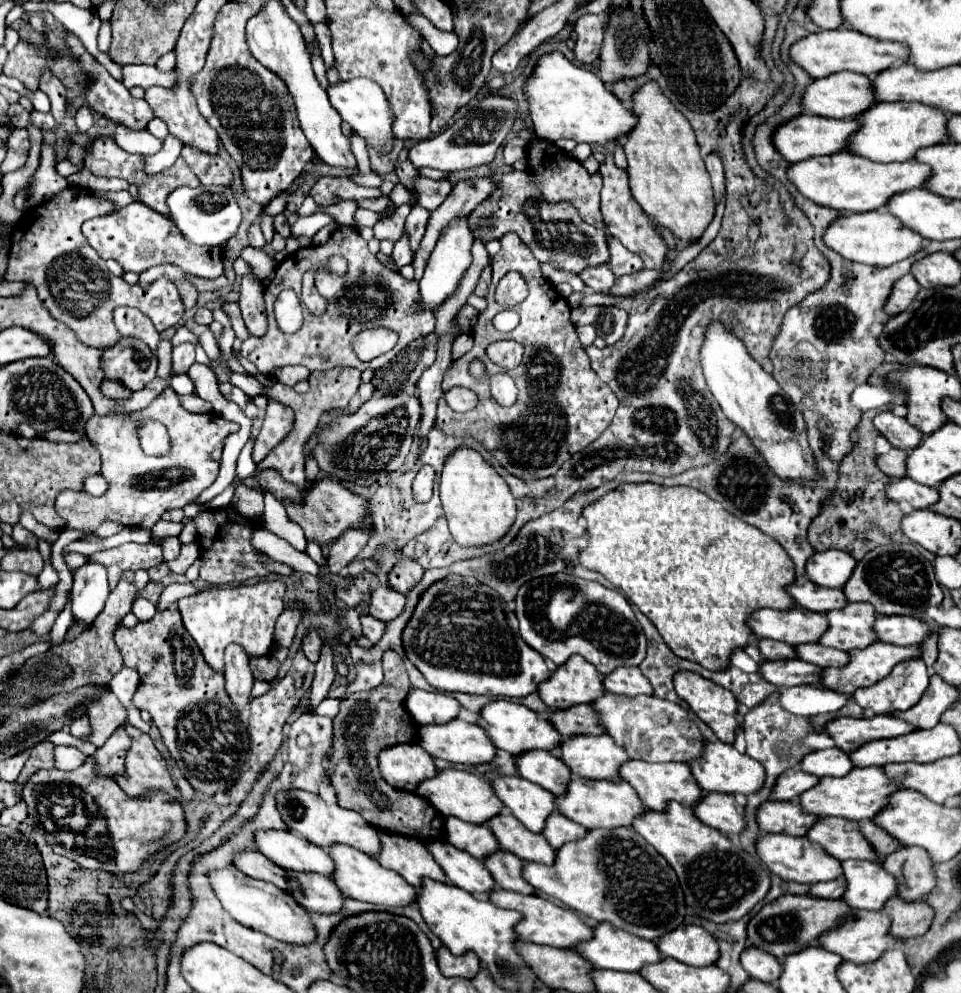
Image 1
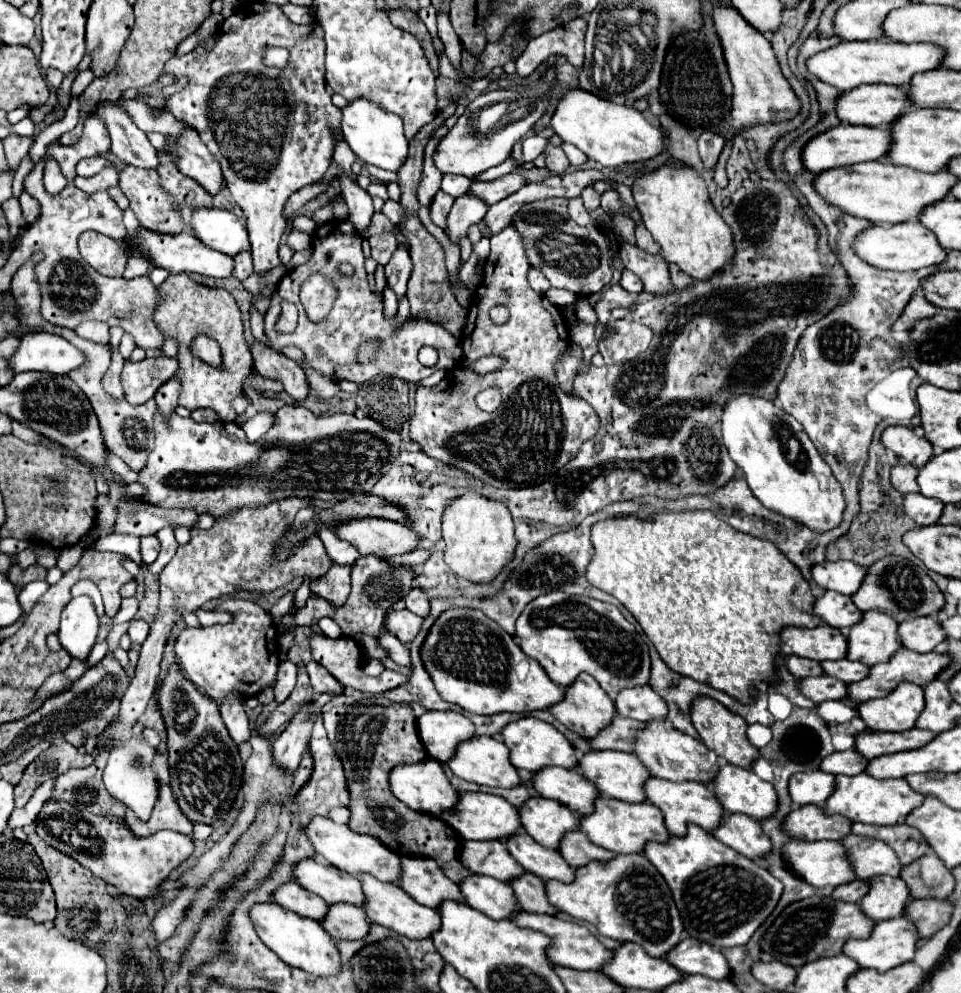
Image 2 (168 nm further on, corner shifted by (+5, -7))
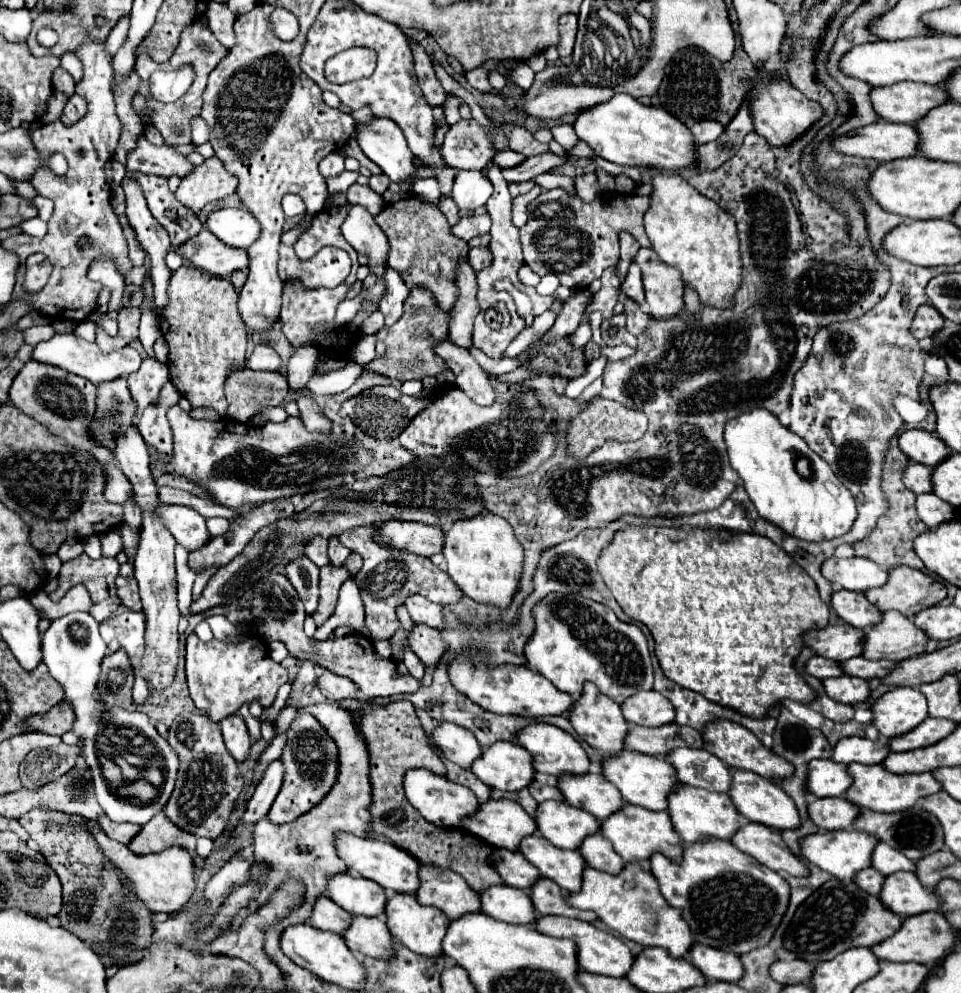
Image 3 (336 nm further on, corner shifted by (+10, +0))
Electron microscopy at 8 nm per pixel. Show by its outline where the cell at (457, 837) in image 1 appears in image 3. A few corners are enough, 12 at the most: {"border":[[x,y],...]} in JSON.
{"border":[[494,849],[504,883],[526,891],[540,871],[520,853]]}

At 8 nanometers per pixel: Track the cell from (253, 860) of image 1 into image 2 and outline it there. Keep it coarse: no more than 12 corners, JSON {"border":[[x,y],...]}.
{"border":[[297,882],[281,884],[273,900],[299,916],[323,920],[327,902]]}

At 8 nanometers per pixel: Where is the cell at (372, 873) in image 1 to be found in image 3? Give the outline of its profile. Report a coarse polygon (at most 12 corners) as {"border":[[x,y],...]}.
{"border":[[414,895],[386,903],[390,933],[414,953],[442,957],[450,919]]}

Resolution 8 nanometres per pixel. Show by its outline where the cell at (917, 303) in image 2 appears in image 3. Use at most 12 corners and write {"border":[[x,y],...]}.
{"border":[[922,305],[912,333],[918,339],[942,329],[944,317],[932,305]]}

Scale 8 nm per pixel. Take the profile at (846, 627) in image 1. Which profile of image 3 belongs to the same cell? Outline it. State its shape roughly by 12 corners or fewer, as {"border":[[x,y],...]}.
{"border":[[886,611],[864,657],[904,661],[928,641],[908,617]]}

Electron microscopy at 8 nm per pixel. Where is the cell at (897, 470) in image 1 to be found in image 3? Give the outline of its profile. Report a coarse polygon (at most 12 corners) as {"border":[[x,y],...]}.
{"border":[[910,463],[902,481],[916,495],[932,493],[932,467]]}

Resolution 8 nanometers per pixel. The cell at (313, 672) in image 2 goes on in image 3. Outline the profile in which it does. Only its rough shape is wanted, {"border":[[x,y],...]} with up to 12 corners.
{"border":[[322,669],[318,687],[328,701],[358,699],[358,687]]}

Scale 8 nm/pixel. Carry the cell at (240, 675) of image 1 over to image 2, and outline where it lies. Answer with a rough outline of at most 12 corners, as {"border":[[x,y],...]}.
{"border":[[227,696],[221,718],[235,744],[251,738],[245,698]]}

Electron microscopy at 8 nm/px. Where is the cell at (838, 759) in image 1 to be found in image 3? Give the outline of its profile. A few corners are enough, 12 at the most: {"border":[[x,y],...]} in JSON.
{"border":[[844,737],[836,763],[882,763],[890,755],[884,737]]}

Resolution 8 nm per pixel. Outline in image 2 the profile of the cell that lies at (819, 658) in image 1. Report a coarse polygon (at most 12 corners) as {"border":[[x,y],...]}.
{"border":[[843,660],[821,662],[825,674],[845,684],[863,680],[869,666]]}

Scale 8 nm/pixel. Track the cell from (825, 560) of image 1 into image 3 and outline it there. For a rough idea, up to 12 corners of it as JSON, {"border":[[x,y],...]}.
{"border":[[830,557],[822,575],[836,587],[866,591],[888,571],[866,557]]}

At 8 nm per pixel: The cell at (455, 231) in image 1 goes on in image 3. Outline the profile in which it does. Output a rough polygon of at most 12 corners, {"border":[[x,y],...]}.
{"border":[[458,171],[452,199],[476,209],[494,187],[484,171]]}

